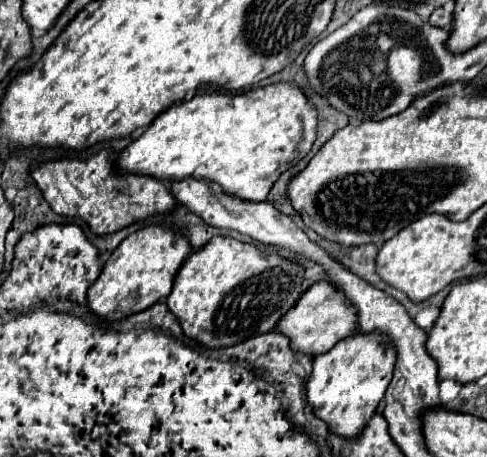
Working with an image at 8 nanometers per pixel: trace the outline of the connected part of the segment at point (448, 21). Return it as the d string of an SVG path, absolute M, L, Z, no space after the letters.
M438 8L438 10L434 10L434 12L430 14L428 22L430 22L432 26L438 26L438 28L450 28L450 26L452 26L452 14L446 12L444 8Z

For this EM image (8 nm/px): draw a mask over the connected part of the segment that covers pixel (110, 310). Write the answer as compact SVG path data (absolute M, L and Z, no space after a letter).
M150 226L142 228L128 238L112 252L106 260L98 280L88 288L88 306L90 310L106 320L122 320L130 314L150 308L158 300L166 298L172 290L172 280L178 268L182 266L184 258L190 254L190 244L186 238L172 234L166 228Z

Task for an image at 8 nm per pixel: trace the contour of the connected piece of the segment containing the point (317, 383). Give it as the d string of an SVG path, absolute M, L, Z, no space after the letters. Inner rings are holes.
M348 336L326 354L314 358L312 374L306 382L306 400L314 414L328 424L330 432L344 440L354 440L366 426L366 420L376 414L376 408L392 380L392 370L394 348L390 348L386 336Z

